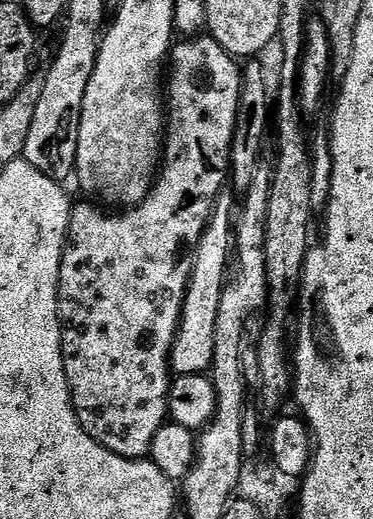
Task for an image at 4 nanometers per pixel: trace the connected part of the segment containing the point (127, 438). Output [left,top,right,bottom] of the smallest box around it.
[58,38,244,460]

